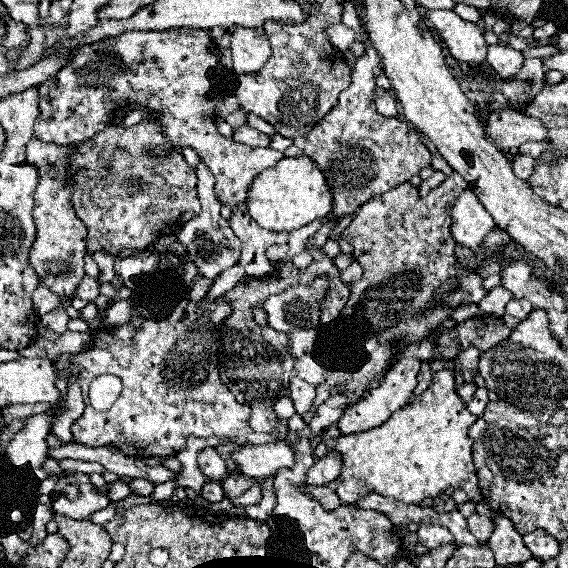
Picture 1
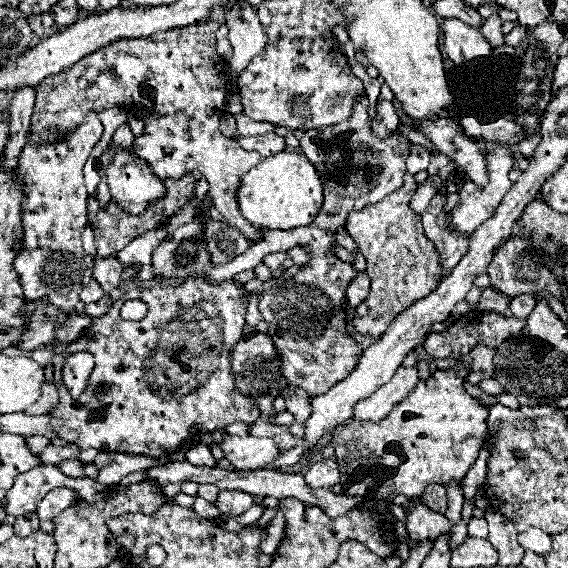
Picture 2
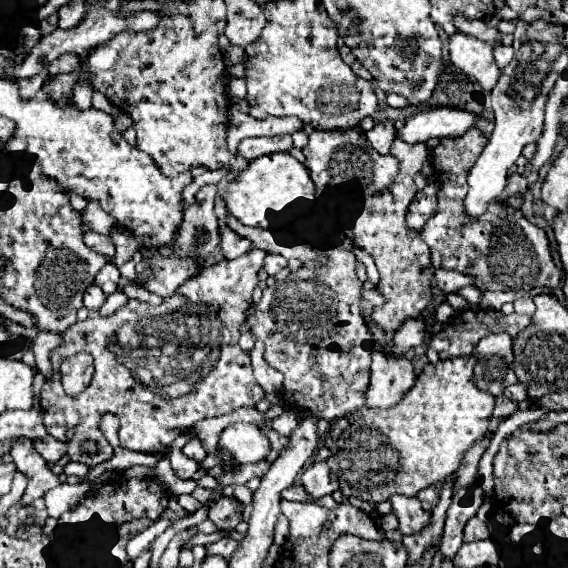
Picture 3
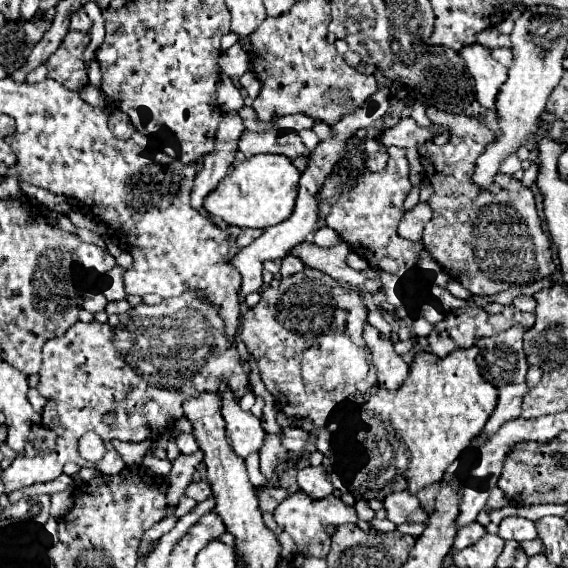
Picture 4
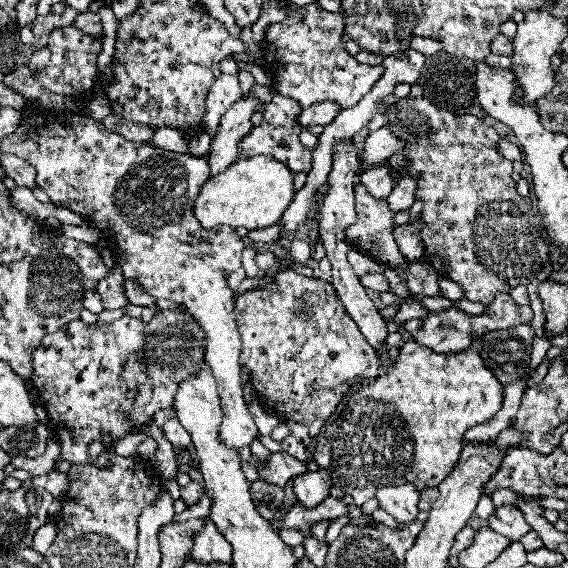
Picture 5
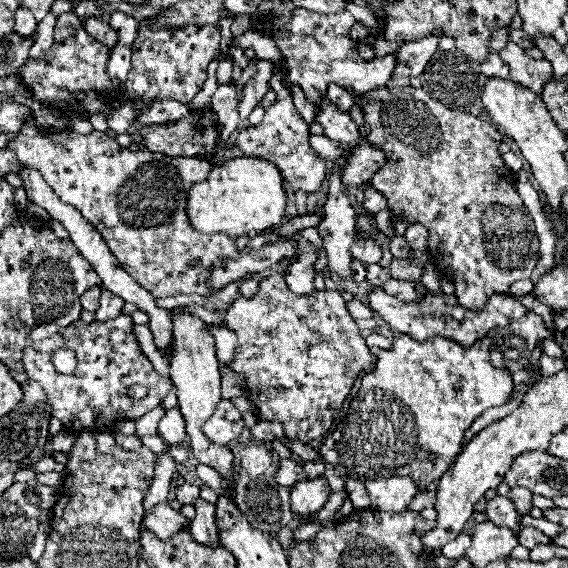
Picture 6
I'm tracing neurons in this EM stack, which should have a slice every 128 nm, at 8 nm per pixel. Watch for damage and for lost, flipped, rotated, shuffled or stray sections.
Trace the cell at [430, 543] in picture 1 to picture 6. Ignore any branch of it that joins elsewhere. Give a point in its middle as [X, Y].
[394, 494]

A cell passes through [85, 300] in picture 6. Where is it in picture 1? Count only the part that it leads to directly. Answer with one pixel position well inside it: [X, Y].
[90, 288]

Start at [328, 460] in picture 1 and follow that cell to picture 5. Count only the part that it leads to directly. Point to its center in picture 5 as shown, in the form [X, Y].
[310, 489]

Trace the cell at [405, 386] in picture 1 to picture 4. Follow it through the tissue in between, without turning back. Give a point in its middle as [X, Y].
[392, 371]

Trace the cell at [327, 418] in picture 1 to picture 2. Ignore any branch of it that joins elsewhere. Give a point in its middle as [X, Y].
[289, 459]

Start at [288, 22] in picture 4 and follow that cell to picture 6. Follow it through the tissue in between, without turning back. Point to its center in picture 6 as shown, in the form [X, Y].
[320, 46]

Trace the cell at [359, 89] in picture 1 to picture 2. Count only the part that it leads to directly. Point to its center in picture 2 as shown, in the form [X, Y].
[307, 317]

